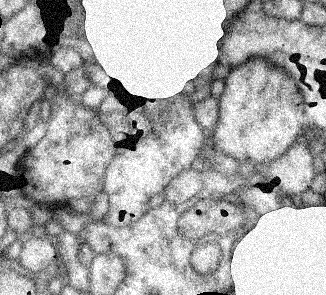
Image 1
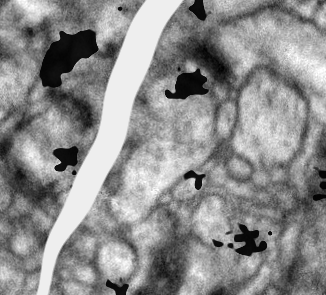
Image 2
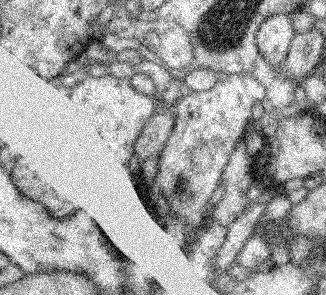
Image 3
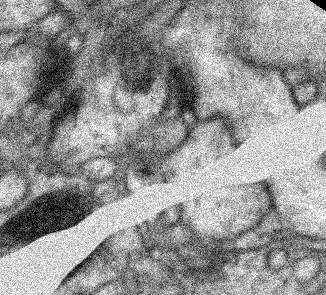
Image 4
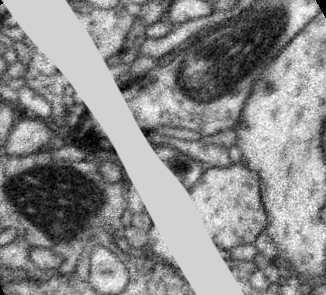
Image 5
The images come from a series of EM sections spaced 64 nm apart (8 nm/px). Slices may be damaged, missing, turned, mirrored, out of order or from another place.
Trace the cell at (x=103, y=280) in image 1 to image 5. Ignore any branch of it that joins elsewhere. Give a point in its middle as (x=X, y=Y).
(x=28, y=138)

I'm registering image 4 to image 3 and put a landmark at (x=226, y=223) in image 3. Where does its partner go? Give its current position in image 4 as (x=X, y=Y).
(x=108, y=27)

